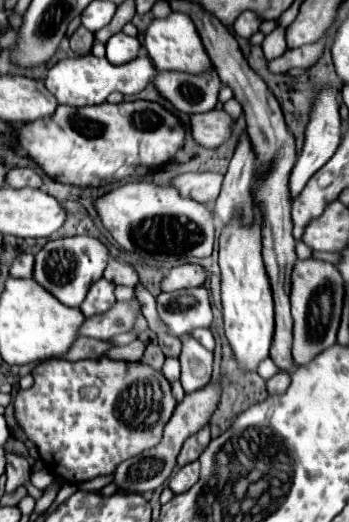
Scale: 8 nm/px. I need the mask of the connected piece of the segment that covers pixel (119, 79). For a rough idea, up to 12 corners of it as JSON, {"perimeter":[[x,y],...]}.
{"perimeter":[[144,53],[124,65],[84,55],[48,71],[58,103],[104,103],[140,93],[156,67]]}

